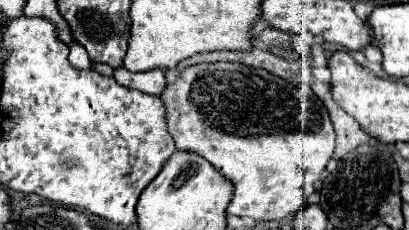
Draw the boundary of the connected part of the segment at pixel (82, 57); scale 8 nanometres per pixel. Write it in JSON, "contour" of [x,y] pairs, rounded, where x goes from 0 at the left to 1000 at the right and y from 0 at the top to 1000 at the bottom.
{"contour":[[[178,183],[169,196],[169,209],[166,257],[176,287],[196,304],[222,296],[227,270],[220,261],[210,213],[198,191]]]}

